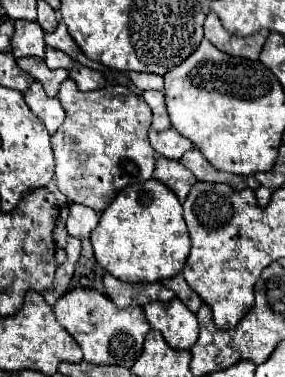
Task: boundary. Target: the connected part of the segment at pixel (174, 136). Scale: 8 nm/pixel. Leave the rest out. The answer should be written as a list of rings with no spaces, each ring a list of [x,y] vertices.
[[[169,128],[167,132],[149,130],[149,142],[151,142],[151,146],[157,154],[161,154],[165,158],[171,158],[171,160],[179,160],[187,150],[193,148],[191,140],[187,140],[185,136],[181,136],[173,128]]]

